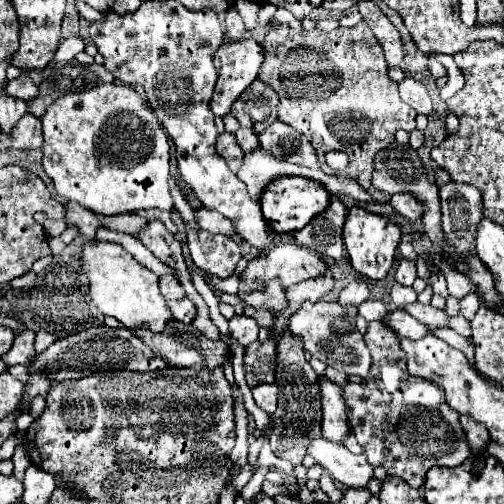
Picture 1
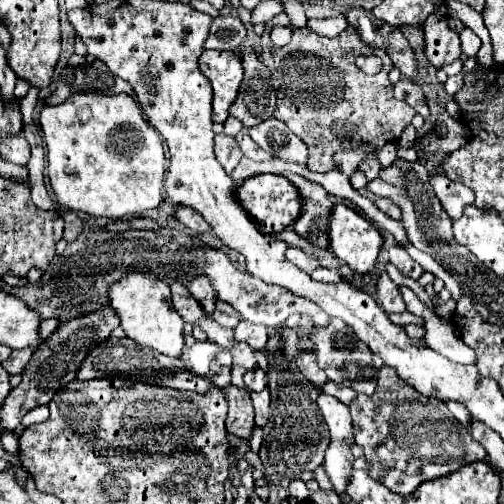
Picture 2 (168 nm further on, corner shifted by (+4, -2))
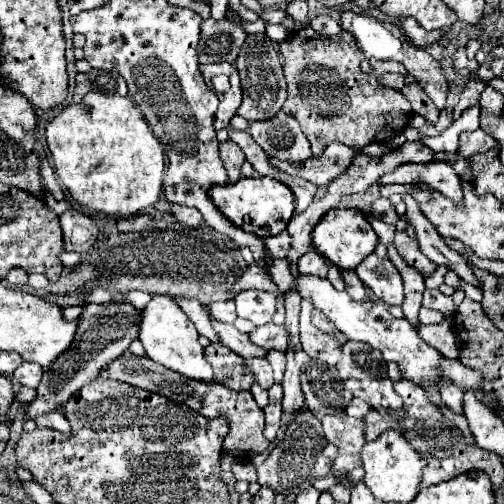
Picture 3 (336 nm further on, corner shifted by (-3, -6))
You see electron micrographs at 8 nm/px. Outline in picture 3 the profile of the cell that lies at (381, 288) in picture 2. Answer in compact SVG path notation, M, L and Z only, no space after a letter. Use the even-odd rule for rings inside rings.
M370 254L366 260L360 262L356 274L374 292L378 300L390 306L402 306L404 302L402 278L388 258L382 260L376 254Z

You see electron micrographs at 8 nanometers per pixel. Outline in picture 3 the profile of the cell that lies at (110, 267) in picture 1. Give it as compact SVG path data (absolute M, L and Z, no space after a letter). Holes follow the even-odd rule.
M154 294L152 300L140 310L138 338L146 350L146 356L160 362L162 366L166 366L166 368L170 368L182 376L188 376L188 378L196 378L196 380L204 380L204 382L214 380L212 368L202 356L204 348L198 344L196 328L190 322L190 318L182 312L182 308L174 302L172 296Z

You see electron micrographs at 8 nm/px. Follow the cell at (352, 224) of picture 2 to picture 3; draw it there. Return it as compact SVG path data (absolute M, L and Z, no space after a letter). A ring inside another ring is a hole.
M332 208L316 224L316 228L312 232L312 244L322 256L326 256L338 268L354 270L360 264L360 260L364 260L366 256L370 256L376 250L378 236L372 230L368 218L360 210L354 210L354 208Z

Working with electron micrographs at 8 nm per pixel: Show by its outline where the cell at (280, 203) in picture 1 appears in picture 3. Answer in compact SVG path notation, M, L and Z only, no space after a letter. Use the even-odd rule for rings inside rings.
M240 178L236 184L224 184L224 186L212 186L208 192L212 200L216 200L216 206L220 212L232 220L236 226L250 232L250 222L258 228L270 228L270 232L276 236L284 232L288 226L292 214L294 214L294 194L288 186L280 184L272 178Z

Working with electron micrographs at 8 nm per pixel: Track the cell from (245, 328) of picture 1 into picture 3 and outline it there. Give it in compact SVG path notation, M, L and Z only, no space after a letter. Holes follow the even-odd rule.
M264 324L264 326L258 326L250 332L250 340L264 348L264 350L282 350L286 352L286 344L288 344L288 332L284 326L276 326L276 324Z

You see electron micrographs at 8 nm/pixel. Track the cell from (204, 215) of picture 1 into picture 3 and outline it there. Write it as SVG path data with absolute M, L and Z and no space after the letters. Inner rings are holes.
M172 206L172 214L174 214L174 218L178 220L178 222L182 222L182 224L188 224L188 226L192 226L192 228L200 228L202 224L204 224L204 220L202 220L202 216L200 216L200 212L196 212L196 208L188 208L188 206Z

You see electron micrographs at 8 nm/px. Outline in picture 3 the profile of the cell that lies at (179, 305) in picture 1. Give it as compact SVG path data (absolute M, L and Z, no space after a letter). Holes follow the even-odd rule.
M252 358L252 360L244 360L244 364L248 364L254 380L258 384L262 384L262 388L270 388L274 378L272 378L272 368L264 358Z

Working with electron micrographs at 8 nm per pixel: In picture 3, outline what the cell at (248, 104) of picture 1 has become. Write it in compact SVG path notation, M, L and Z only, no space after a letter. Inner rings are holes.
M250 34L238 60L236 68L242 78L242 90L244 90L244 100L242 106L238 108L238 114L244 116L248 122L256 120L268 120L280 112L284 100L286 100L286 82L282 74L282 62L278 56L276 42L270 40L266 34Z

